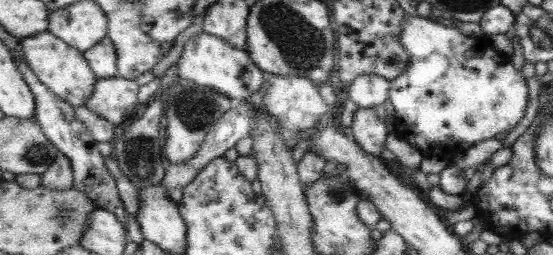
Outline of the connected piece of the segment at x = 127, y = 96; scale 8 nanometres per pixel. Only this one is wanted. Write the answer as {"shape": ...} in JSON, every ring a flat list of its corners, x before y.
{"shape":[[121,76,99,79,86,107,119,126,135,113,139,105,139,91,141,85,133,79]]}

